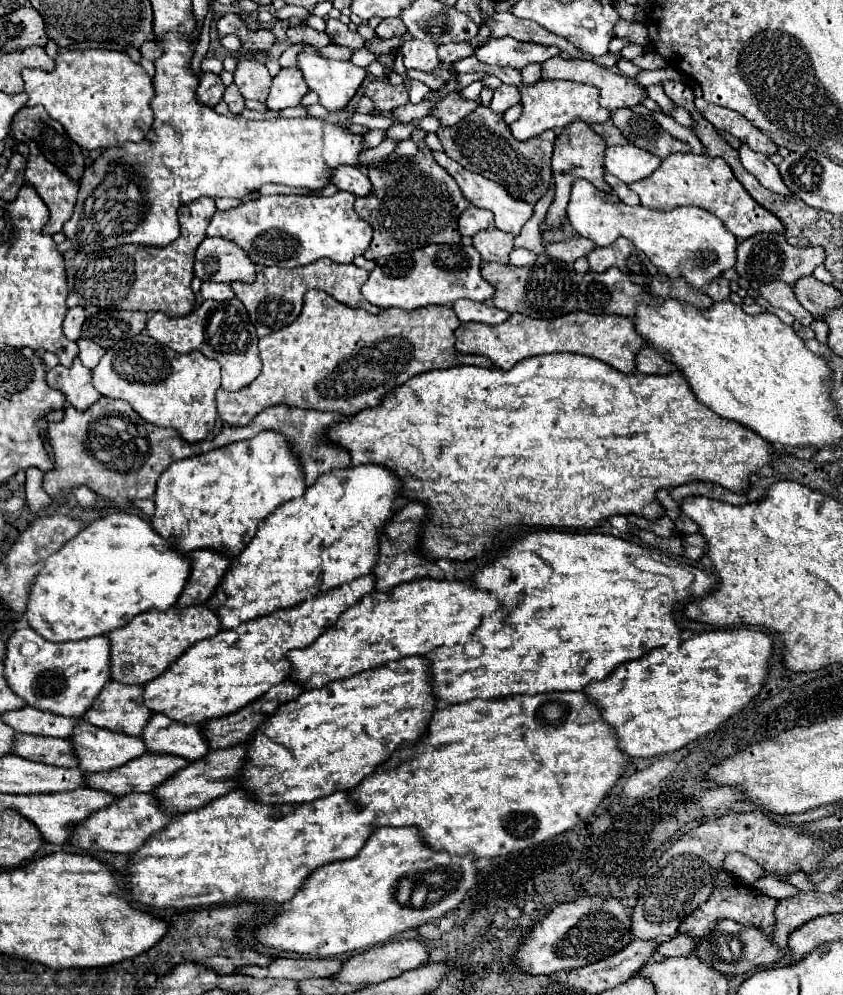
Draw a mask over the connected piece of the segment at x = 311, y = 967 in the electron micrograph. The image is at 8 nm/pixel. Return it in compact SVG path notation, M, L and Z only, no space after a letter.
M274 959L264 967L250 965L238 967L234 973L256 977L256 979L312 979L312 977L328 977L340 971L338 959Z

